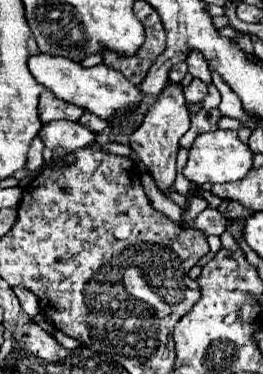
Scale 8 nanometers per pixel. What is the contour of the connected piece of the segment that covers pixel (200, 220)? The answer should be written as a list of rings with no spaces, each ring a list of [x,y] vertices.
[[[206,208],[202,214],[198,214],[196,220],[192,222],[186,222],[184,226],[192,226],[192,228],[200,228],[206,236],[210,234],[216,234],[220,236],[224,230],[226,230],[226,218],[218,212],[218,210],[212,210],[212,208]]]

